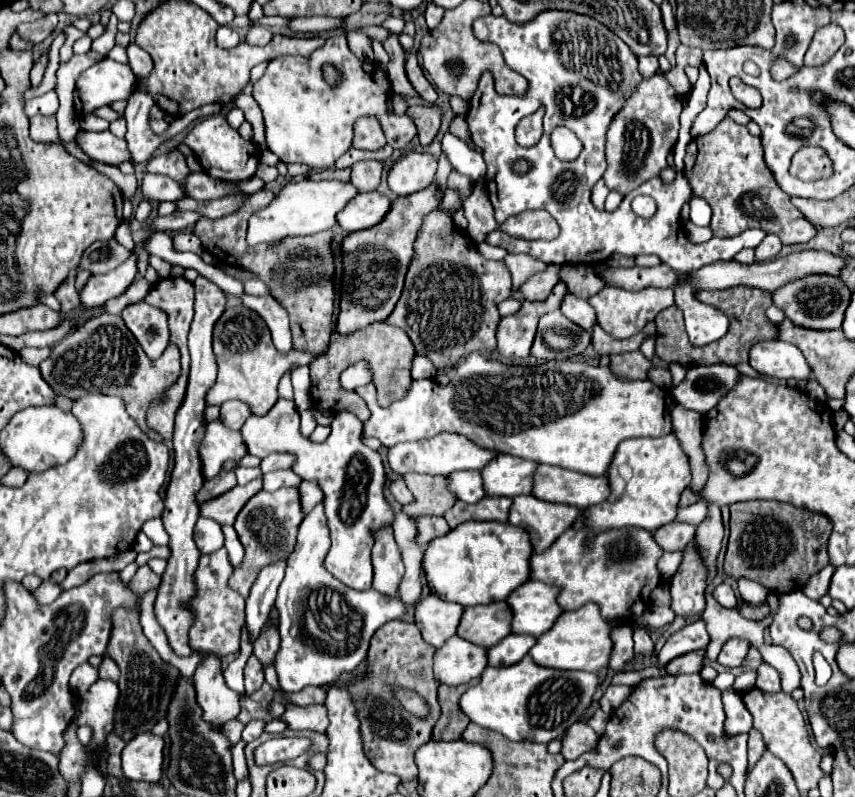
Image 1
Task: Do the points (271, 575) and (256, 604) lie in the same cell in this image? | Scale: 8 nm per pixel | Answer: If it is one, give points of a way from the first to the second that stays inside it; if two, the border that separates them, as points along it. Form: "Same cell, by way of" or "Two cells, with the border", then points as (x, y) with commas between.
Same cell, by way of (255, 597)

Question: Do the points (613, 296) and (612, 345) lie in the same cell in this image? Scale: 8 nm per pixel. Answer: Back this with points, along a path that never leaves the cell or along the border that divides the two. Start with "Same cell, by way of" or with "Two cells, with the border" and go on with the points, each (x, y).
Two cells, with the border (598, 324), (611, 337), (615, 337), (615, 339), (628, 339), (633, 335), (639, 334), (650, 322), (654, 322)

